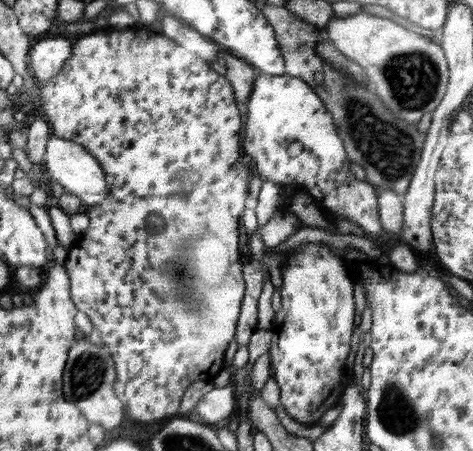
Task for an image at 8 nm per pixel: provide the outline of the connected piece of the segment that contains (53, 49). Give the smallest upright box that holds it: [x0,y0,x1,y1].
[28,37,72,82]

